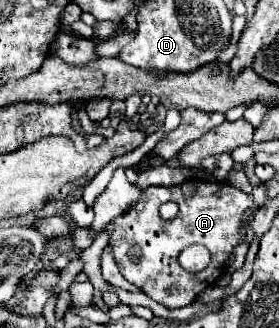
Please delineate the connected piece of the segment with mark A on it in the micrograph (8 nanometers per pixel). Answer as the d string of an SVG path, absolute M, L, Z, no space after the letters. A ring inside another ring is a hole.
M189 179L181 185L153 185L143 189L139 201L123 215L113 219L113 231L109 233L109 247L113 249L115 263L121 275L141 287L145 295L161 303L167 309L181 309L195 301L195 297L217 283L227 269L227 261L233 253L233 247L241 243L239 225L247 209L253 207L253 197L241 189L221 183L221 181L203 181ZM167 201L179 205L177 217L165 221L159 215L159 207ZM189 245L205 245L211 251L211 263L199 273L185 271L177 257Z

